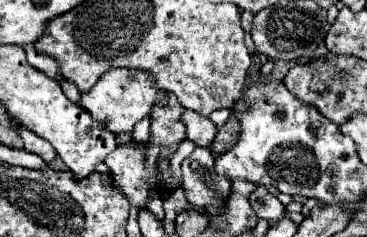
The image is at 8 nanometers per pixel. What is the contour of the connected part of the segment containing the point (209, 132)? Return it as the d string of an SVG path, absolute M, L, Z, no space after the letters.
M185 111L183 121L187 125L187 139L193 141L197 147L209 147L217 135L217 127L209 117L197 115L195 111Z

